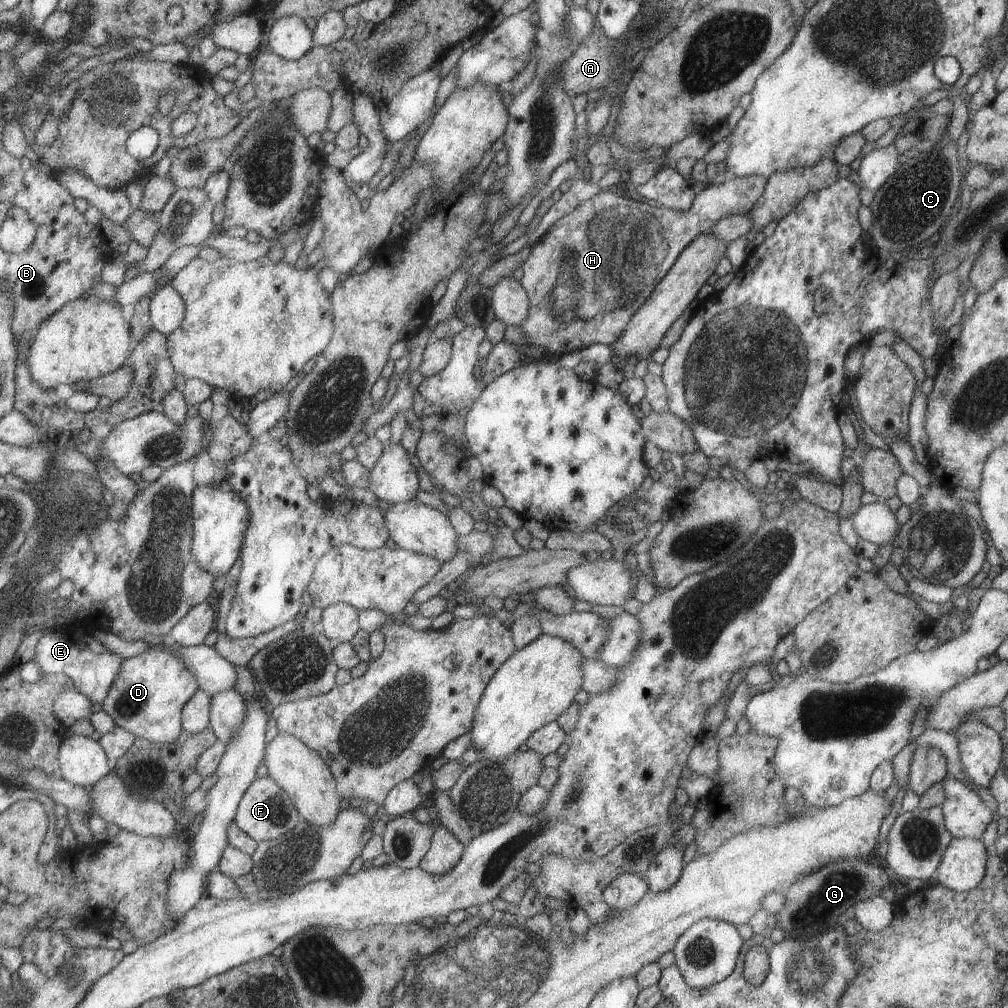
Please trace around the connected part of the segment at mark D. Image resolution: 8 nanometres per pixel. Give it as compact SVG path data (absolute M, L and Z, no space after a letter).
M159 646L148 647L133 658L123 659L118 676L111 684L107 695L100 703L102 710L113 720L115 726L127 730L134 739L144 739L149 743L166 744L174 742L182 732L180 713L187 700L198 692L195 678L185 669L181 660L168 649Z

